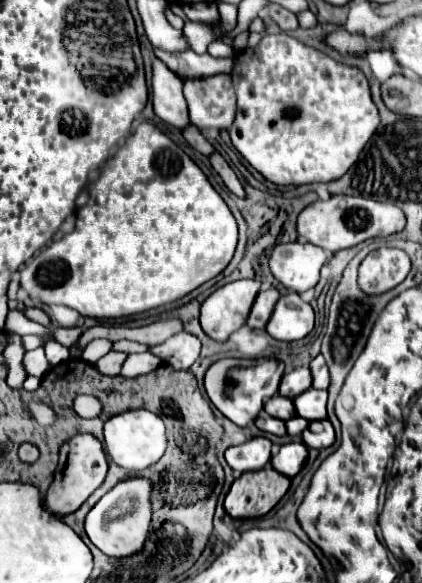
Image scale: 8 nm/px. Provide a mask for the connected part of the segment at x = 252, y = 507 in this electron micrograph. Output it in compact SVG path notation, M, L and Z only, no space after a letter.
M266 466L256 472L246 472L234 480L224 508L232 518L256 518L268 514L288 492L290 478Z

